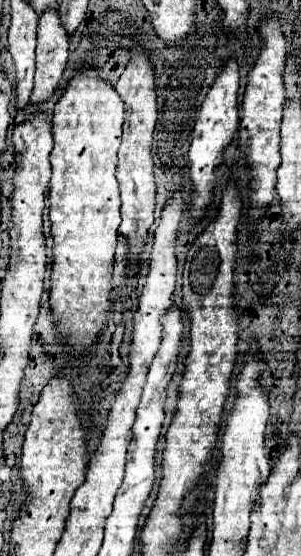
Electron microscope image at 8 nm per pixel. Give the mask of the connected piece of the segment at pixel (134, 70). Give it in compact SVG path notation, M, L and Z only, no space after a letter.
M137 44L131 48L129 62L115 84L119 96L125 102L125 122L123 122L123 142L119 148L117 162L117 182L121 188L121 226L119 232L127 236L131 244L129 252L129 274L137 272L137 254L143 250L147 232L155 220L155 180L153 180L153 160L151 160L151 138L157 122L157 92L155 92L155 70L149 60L149 52Z

